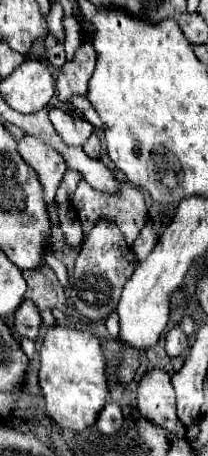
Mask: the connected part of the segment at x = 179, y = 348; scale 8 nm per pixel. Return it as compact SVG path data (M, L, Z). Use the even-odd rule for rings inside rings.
M174 325L174 327L166 333L166 353L168 353L170 357L182 355L186 347L188 347L188 337L186 337L184 331L180 329L180 325Z

